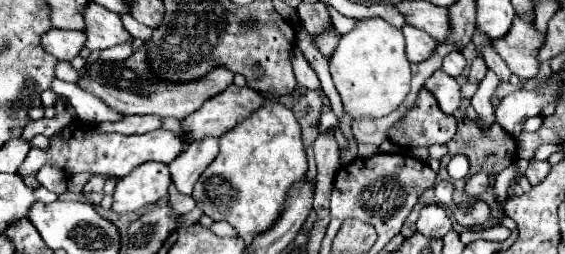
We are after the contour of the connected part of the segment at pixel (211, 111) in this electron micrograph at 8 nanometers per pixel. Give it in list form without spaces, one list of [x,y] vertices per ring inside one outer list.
[[[232,84],[224,93],[206,101],[196,113],[188,115],[182,129],[184,133],[192,133],[192,139],[204,139],[204,135],[220,137],[250,117],[263,102],[262,95],[247,85],[238,87]]]

